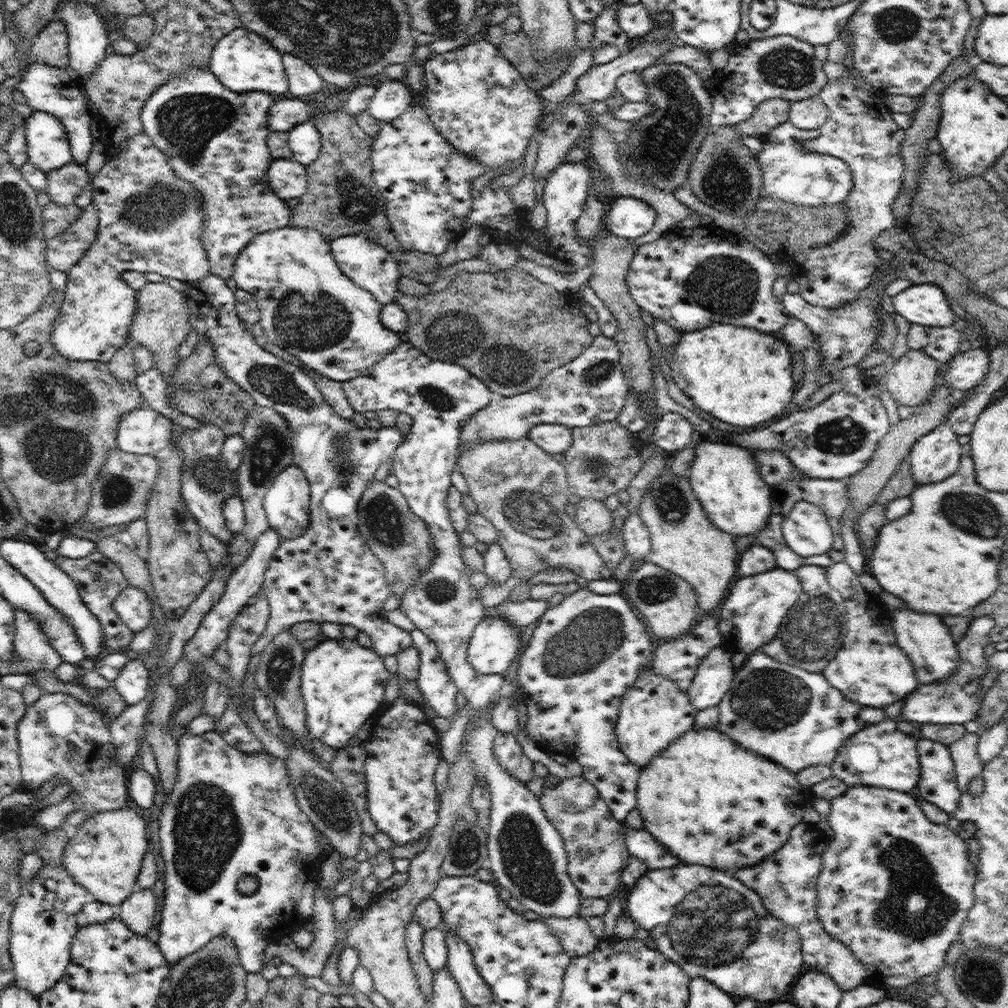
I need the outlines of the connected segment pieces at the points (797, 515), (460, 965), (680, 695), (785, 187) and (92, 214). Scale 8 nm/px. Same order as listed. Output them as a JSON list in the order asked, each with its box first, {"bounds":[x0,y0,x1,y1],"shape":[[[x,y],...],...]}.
[{"bounds":[781,500,832,557],"shape":[[[799,500],[783,520],[781,529],[785,544],[803,557],[822,555],[832,548],[832,527],[822,508],[806,500]]]},{"bounds":[446,930,493,1007],"shape":[[[446,930],[447,968],[469,1005],[479,1007],[493,1000],[490,986],[480,976],[470,946],[452,930]]]},{"bounds":[615,666,697,768],"shape":[[[650,666],[626,689],[619,705],[619,716],[615,734],[619,748],[630,761],[644,768],[658,752],[665,750],[672,740],[689,732],[694,725],[697,709],[688,699],[687,691],[676,685],[676,681],[656,673]]]},{"bounds":[754,121,854,207],"shape":[[[786,121],[772,128],[767,136],[760,138],[763,148],[758,154],[754,153],[754,157],[762,169],[766,195],[810,207],[844,202],[854,185],[851,170],[848,164],[838,157],[804,149],[802,142],[816,140],[818,136],[819,129],[802,130]]]},{"bounds":[45,202,98,273],"shape":[[[92,202],[81,209],[78,220],[71,228],[61,236],[48,240],[45,253],[48,267],[68,273],[96,240],[98,224],[98,210]]]}]

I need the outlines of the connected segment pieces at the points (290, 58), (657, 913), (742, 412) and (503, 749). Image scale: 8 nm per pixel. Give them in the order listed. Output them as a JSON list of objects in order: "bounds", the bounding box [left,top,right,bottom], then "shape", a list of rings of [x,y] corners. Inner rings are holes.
[{"bounds":[283,54,322,97],"shape":[[[283,54],[283,65],[288,78],[289,91],[296,97],[314,94],[322,90],[322,77],[302,58],[294,54]]]},{"bounds":[625,864,804,1002],"shape":[[[680,864],[672,868],[648,868],[648,870],[638,878],[634,887],[626,889],[626,892],[625,912],[632,917],[636,925],[648,930],[649,935],[657,944],[656,948],[666,956],[668,960],[679,964],[690,978],[700,976],[700,978],[709,980],[711,984],[718,986],[718,988],[724,990],[724,992],[736,999],[752,997],[757,1001],[776,1002],[780,996],[784,995],[784,993],[794,985],[794,982],[800,975],[804,959],[801,952],[801,940],[798,931],[796,931],[794,927],[782,922],[779,917],[775,917],[772,913],[768,912],[760,895],[755,890],[748,888],[748,886],[740,882],[737,878],[734,878],[732,874],[728,874],[728,872],[698,864]]]},{"bounds":[666,323,794,428],"shape":[[[714,323],[694,331],[680,331],[680,339],[670,363],[666,363],[673,381],[696,406],[722,422],[736,424],[742,428],[759,426],[770,421],[790,406],[794,396],[794,378],[792,378],[792,356],[788,345],[773,333],[758,331],[742,325]]]},{"bounds":[493,732,534,784],"shape":[[[497,732],[493,744],[496,759],[500,761],[501,766],[504,766],[514,778],[527,784],[534,776],[534,762],[526,757],[514,734]]]}]

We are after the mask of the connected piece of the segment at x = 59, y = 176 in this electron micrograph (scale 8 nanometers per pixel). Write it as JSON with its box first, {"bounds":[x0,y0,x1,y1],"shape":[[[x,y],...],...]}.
{"bounds":[46,160,90,206],"shape":[[[72,160],[72,162],[46,173],[46,194],[54,204],[68,206],[88,186],[90,174],[86,165]]]}

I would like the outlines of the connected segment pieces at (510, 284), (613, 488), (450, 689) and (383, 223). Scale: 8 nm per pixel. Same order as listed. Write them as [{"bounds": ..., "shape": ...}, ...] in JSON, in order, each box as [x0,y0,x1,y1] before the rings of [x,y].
[{"bounds":[395,268,593,396],"shape":[[[522,268],[490,272],[461,272],[453,276],[450,287],[442,295],[430,293],[417,298],[399,293],[395,301],[409,320],[405,328],[408,341],[429,356],[466,368],[492,391],[502,396],[514,396],[536,388],[552,370],[575,360],[590,346],[593,337],[588,331],[591,323],[582,313],[581,302],[574,295],[563,294],[556,288],[534,278]]]},{"bounds":[562,419,644,502],"shape":[[[616,419],[604,424],[572,428],[572,446],[564,452],[562,461],[570,492],[582,499],[592,497],[605,502],[610,495],[627,489],[634,475],[644,466],[641,459],[643,446],[637,434],[620,426]]]},{"bounds":[410,630,457,721],"shape":[[[421,630],[410,631],[412,644],[418,649],[420,666],[416,680],[423,700],[428,707],[434,709],[438,717],[452,721],[457,709],[457,688],[448,675],[446,663],[440,657],[440,651],[433,640]]]},{"bounds":[290,108,402,254],"shape":[[[343,108],[332,112],[322,110],[312,116],[312,121],[321,134],[321,149],[318,158],[305,166],[308,188],[298,205],[291,209],[290,226],[316,229],[328,242],[340,236],[366,236],[396,254],[402,248],[391,228],[385,200],[372,174],[370,152],[374,139]]]}]

